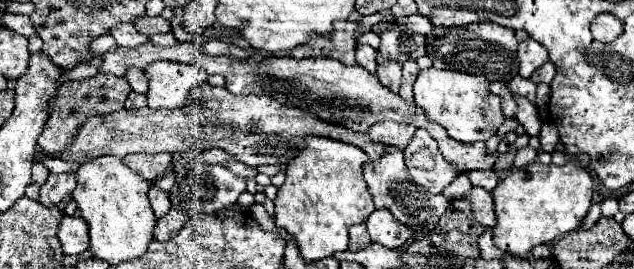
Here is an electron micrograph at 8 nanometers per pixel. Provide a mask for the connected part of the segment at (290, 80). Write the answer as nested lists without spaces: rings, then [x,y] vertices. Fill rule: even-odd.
[[[144,43],[136,49],[122,49],[116,47],[108,53],[88,53],[82,57],[82,63],[92,63],[94,59],[100,59],[100,73],[112,73],[116,77],[128,75],[128,69],[136,67],[144,71],[154,61],[178,61],[178,63],[192,63],[200,69],[204,69],[208,75],[222,75],[230,87],[230,93],[234,95],[268,95],[278,99],[284,105],[296,105],[308,113],[318,115],[324,121],[346,125],[348,129],[366,133],[368,127],[374,123],[380,123],[382,119],[392,119],[398,123],[412,123],[414,127],[426,129],[440,147],[440,153],[446,161],[456,165],[458,171],[470,171],[470,169],[490,169],[496,161],[496,155],[488,155],[486,143],[472,143],[464,145],[458,141],[452,141],[448,133],[444,133],[442,125],[436,125],[436,121],[428,121],[424,117],[424,109],[420,109],[414,103],[404,101],[400,95],[392,93],[388,87],[380,85],[378,77],[374,73],[368,73],[360,65],[346,67],[336,59],[330,57],[318,57],[318,59],[294,59],[294,57],[270,57],[264,63],[248,63],[248,61],[230,61],[228,57],[210,57],[204,53],[202,47],[196,43],[180,43],[174,47],[160,47],[154,43]]]

